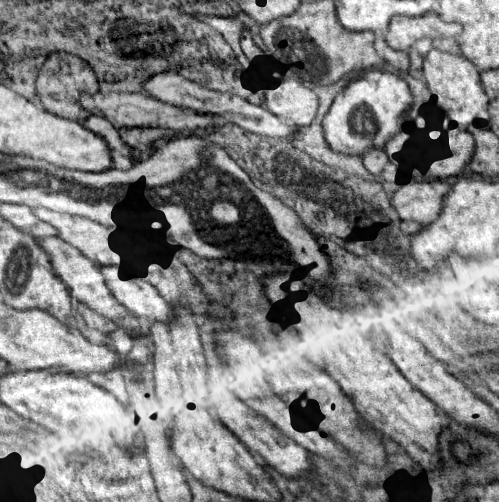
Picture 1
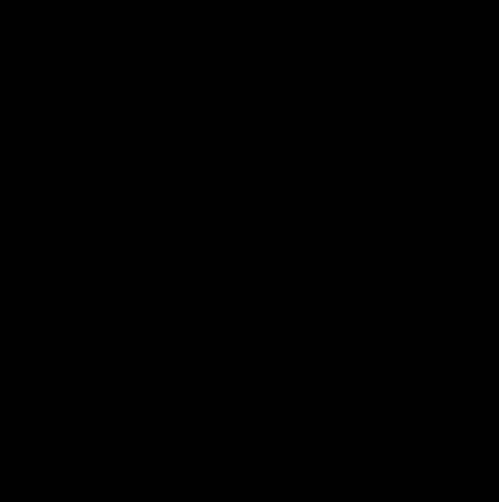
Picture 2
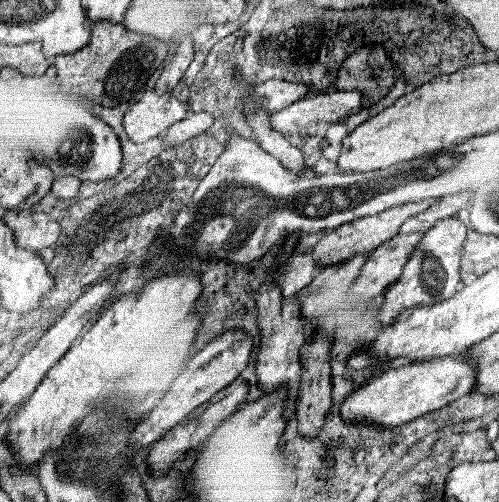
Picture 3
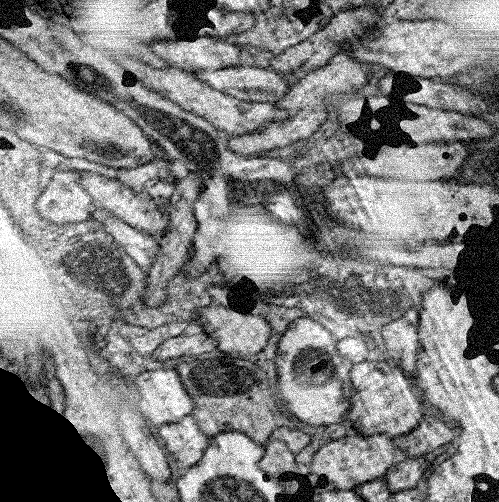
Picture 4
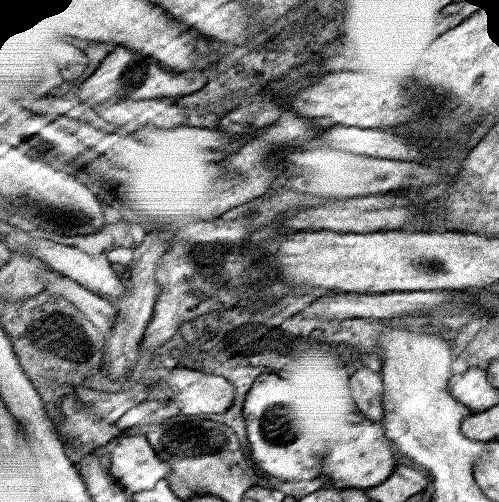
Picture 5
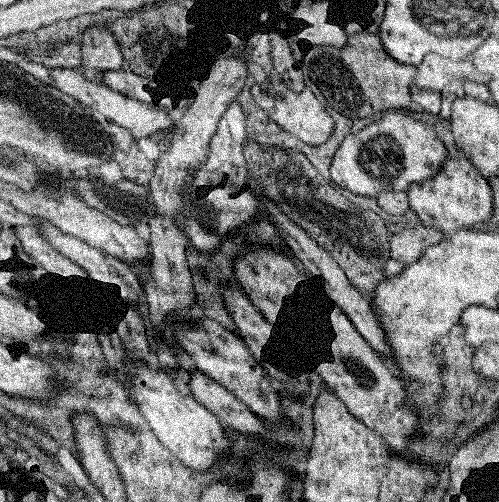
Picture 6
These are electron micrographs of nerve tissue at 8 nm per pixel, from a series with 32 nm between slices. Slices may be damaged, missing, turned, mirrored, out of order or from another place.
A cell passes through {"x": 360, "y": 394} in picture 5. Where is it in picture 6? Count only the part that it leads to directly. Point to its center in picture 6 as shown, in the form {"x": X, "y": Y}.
{"x": 405, "y": 247}

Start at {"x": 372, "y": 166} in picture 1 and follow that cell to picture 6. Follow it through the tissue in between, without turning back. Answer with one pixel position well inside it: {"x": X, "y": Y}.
{"x": 393, "y": 203}

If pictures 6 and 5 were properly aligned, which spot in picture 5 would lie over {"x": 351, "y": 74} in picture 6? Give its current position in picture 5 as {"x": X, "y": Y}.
{"x": 198, "y": 457}

